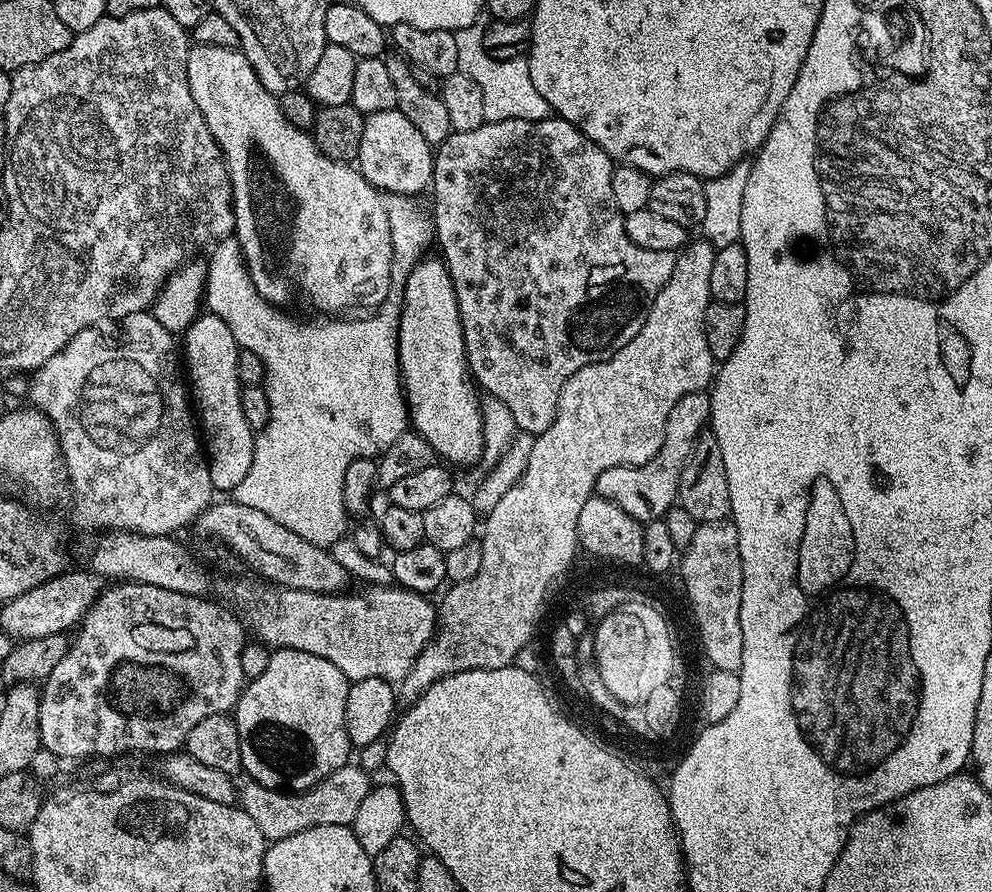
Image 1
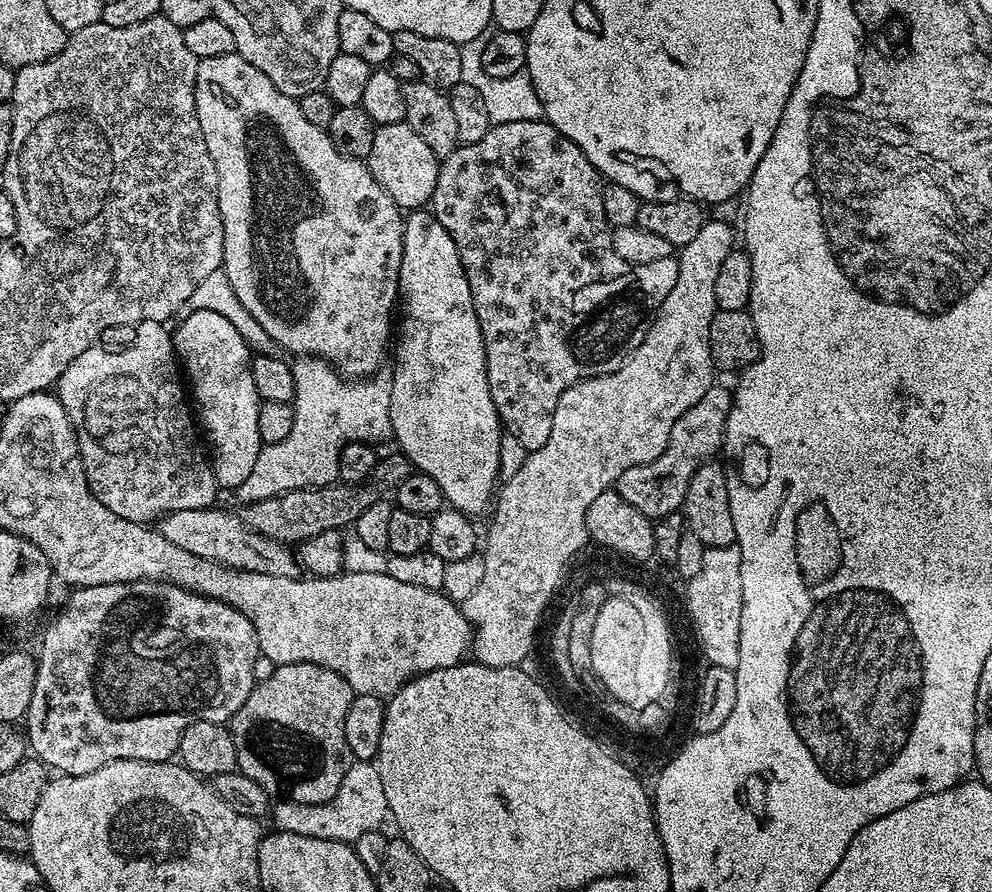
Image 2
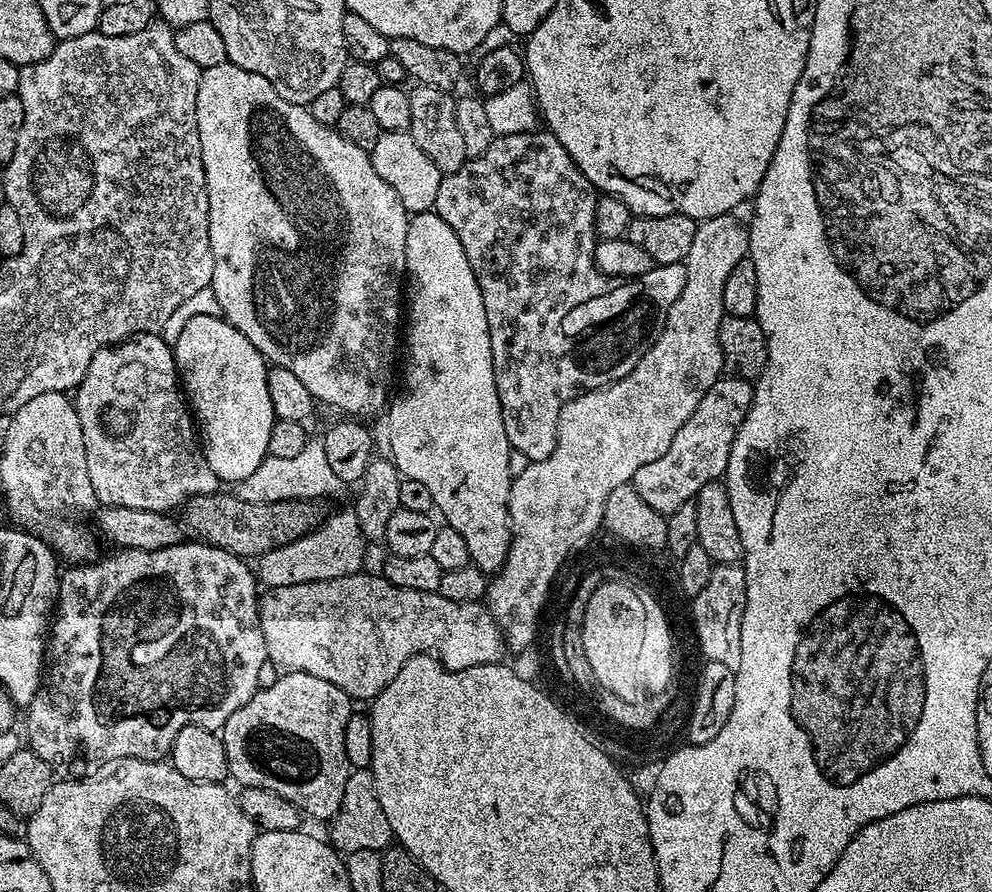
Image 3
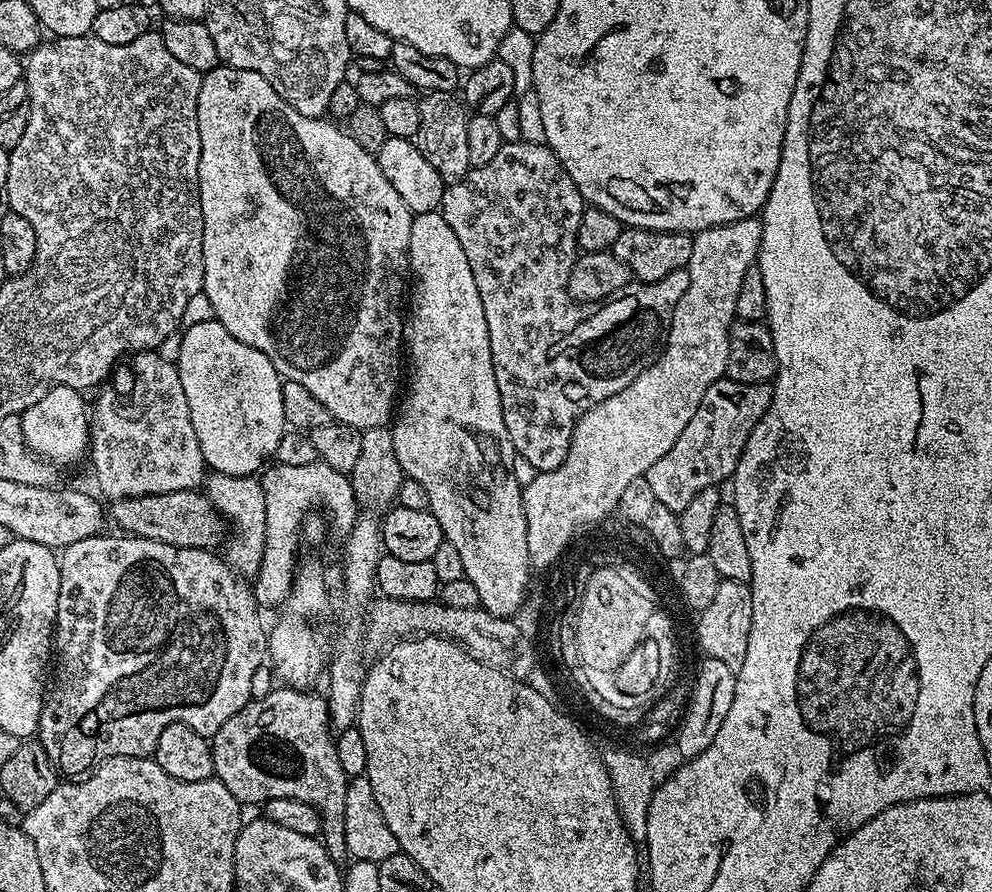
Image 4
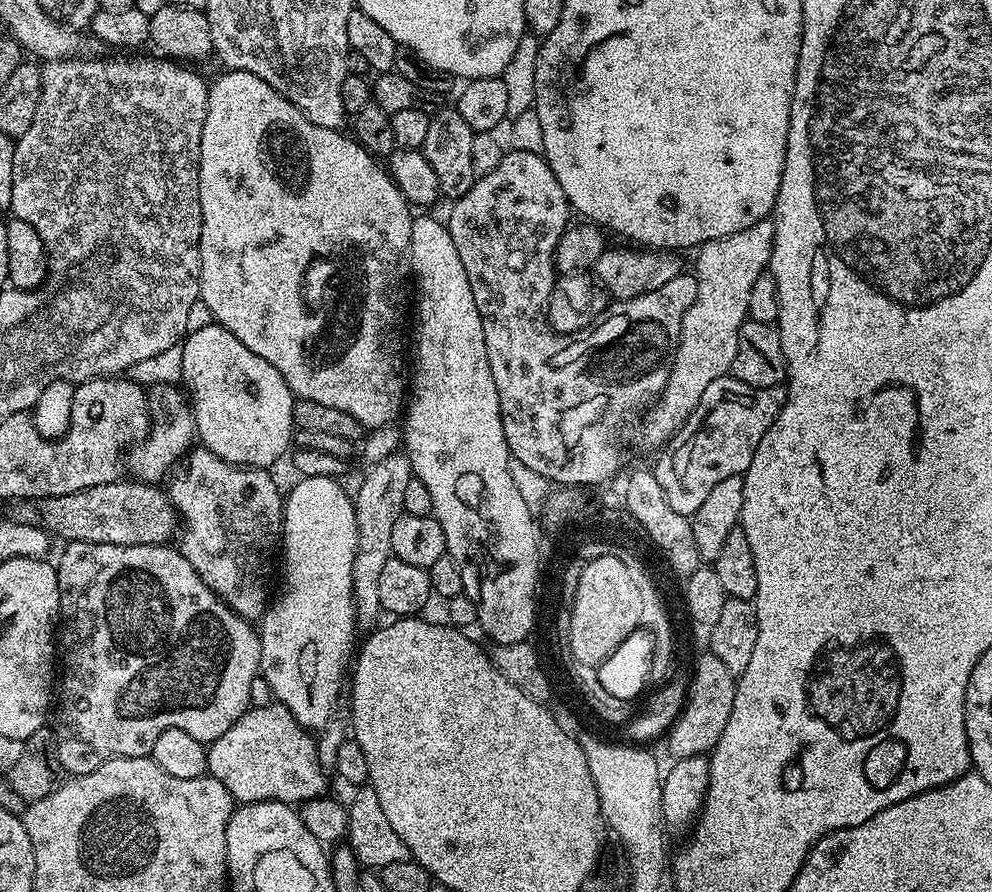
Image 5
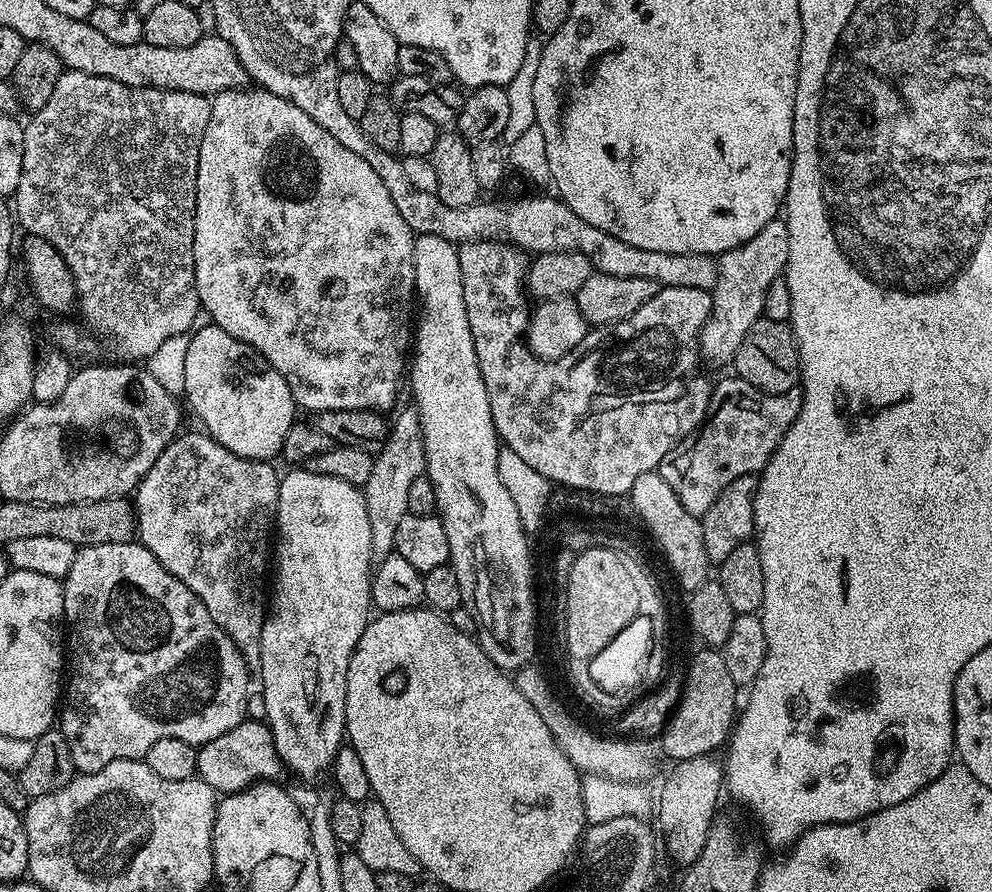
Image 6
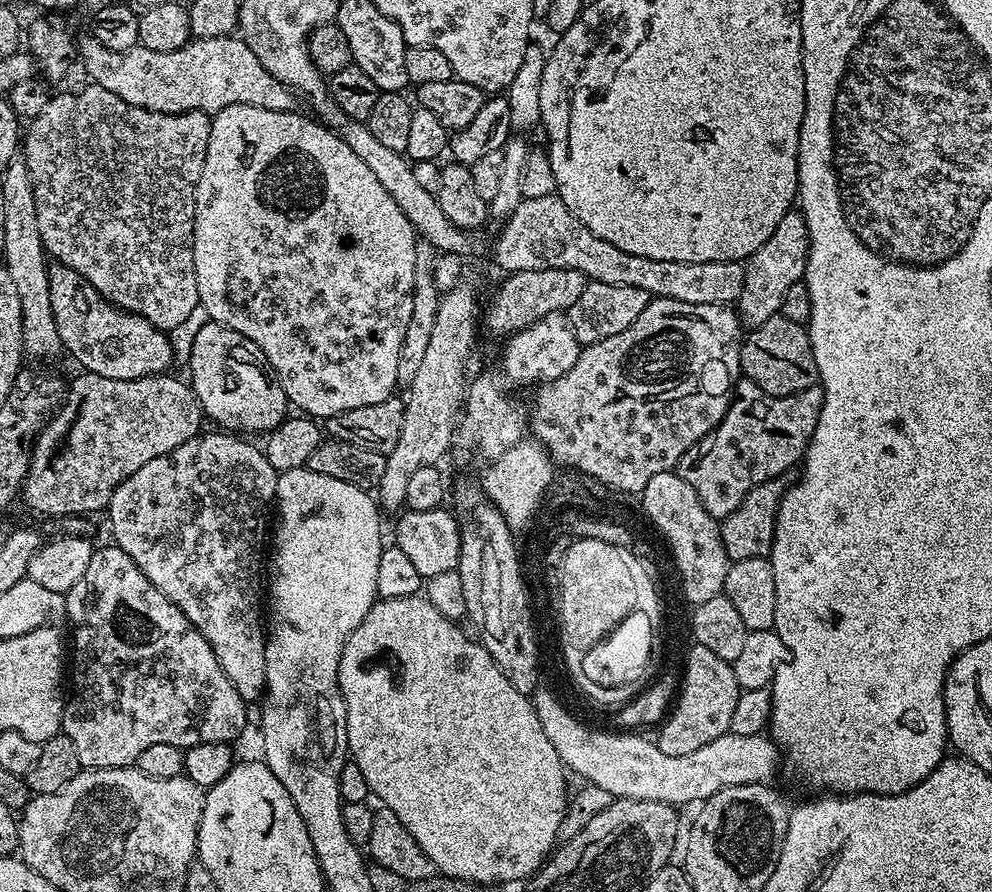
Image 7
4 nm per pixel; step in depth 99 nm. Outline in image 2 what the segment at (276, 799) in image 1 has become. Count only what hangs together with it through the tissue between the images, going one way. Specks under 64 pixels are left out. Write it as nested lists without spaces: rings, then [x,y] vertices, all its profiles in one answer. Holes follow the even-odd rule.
[[[357,760],[346,770],[346,778],[342,778],[342,786],[338,786],[338,794],[330,798],[330,802],[307,804],[293,800],[277,799],[270,808],[270,821],[276,832],[302,834],[306,838],[326,838],[334,842],[353,845],[362,834],[375,832],[383,820],[389,819],[386,790],[382,790],[382,778],[378,774],[375,763]]]

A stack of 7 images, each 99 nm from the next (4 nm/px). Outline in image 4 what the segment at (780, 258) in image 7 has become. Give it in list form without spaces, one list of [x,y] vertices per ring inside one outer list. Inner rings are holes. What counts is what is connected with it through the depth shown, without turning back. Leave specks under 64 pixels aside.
[[[756,218],[714,226],[692,236],[692,253],[687,266],[690,286],[686,286],[686,294],[682,294],[682,298],[678,298],[678,306],[674,306],[674,318],[670,322],[663,352],[651,366],[642,370],[642,374],[638,374],[638,378],[634,378],[634,382],[630,382],[630,386],[626,386],[626,390],[618,390],[618,394],[598,402],[577,420],[570,450],[562,466],[549,472],[537,472],[534,480],[522,488],[532,556],[537,564],[552,560],[572,535],[572,529],[609,511],[612,504],[622,498],[626,486],[630,486],[634,478],[648,475],[650,466],[654,466],[654,462],[658,462],[658,458],[678,442],[682,430],[686,430],[690,418],[694,418],[694,410],[698,410],[702,394],[706,394],[713,382],[727,373],[730,354],[728,331],[736,319],[738,289],[742,286],[742,278],[746,278],[746,270],[757,263],[761,242],[762,226]]]

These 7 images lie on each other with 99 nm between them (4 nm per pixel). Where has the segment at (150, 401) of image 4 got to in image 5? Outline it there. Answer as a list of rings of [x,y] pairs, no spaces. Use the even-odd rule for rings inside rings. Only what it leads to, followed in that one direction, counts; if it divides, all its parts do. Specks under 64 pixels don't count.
[[[175,384],[155,385],[154,399],[150,404],[150,427],[146,438],[141,439],[126,456],[127,471],[132,471],[131,479],[159,485],[160,479],[164,475],[167,477],[173,471],[171,468],[187,457],[196,439],[196,419],[192,417],[192,406],[187,395]]]

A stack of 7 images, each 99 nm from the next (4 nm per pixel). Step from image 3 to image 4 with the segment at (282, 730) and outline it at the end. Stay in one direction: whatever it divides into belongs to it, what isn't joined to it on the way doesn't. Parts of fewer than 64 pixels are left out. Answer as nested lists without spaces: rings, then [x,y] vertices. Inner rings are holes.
[[[276,686],[270,694],[266,694],[266,698],[258,698],[257,700],[249,700],[248,705],[242,710],[238,710],[238,714],[230,717],[223,726],[211,737],[212,753],[214,754],[214,770],[216,771],[215,779],[222,782],[222,786],[226,786],[226,790],[230,790],[230,794],[234,794],[234,798],[239,800],[241,805],[256,804],[263,806],[270,798],[298,798],[298,802],[306,802],[310,806],[314,806],[314,810],[318,810],[320,815],[320,827],[322,829],[322,843],[324,848],[330,854],[330,858],[334,863],[344,866],[349,863],[348,847],[346,846],[346,794],[350,777],[346,774],[346,770],[342,770],[342,762],[338,762],[338,750],[334,739],[334,729],[328,719],[328,702],[323,695],[315,696],[315,691],[301,690],[298,688],[290,688],[287,686]]]

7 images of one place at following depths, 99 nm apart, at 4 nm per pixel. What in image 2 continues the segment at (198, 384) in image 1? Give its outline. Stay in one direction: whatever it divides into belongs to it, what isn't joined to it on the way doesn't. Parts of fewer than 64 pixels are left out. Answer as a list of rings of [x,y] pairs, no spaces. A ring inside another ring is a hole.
[[[192,308],[189,313],[174,328],[176,354],[190,385],[199,427],[203,435],[204,432],[208,435],[207,447],[216,483],[221,489],[235,490],[250,478],[250,470],[254,470],[254,462],[258,462],[262,447],[258,434],[258,410],[262,401],[254,388],[253,353],[242,334],[234,330],[234,322],[230,318],[214,314],[214,310]]]

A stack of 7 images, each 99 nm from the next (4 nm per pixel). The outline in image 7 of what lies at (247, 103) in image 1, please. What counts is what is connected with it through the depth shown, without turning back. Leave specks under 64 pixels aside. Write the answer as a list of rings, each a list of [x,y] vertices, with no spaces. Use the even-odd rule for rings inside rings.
[[[235,104],[234,106],[226,106],[221,112],[217,112],[211,117],[212,125],[210,126],[210,142],[206,146],[206,162],[202,166],[202,174],[196,187],[196,213],[194,214],[192,249],[194,250],[194,274],[198,278],[199,305],[206,308],[209,321],[242,334],[242,338],[254,342],[254,346],[258,346],[258,350],[262,350],[262,354],[268,360],[269,369],[280,381],[289,405],[293,409],[313,418],[327,418],[334,414],[342,414],[342,410],[358,410],[358,406],[374,406],[378,402],[390,398],[397,391],[398,358],[402,351],[402,342],[409,325],[410,314],[413,313],[414,258],[418,237],[414,226],[410,226],[406,214],[402,214],[402,210],[398,210],[398,202],[394,202],[394,198],[390,198],[390,193],[378,183],[378,178],[371,172],[370,166],[366,166],[366,162],[362,162],[362,158],[358,158],[358,154],[354,154],[354,150],[350,150],[350,146],[346,146],[346,142],[339,134],[320,123],[319,119],[313,118],[311,115],[308,116],[303,116],[300,110],[283,112],[282,110],[268,110],[262,106]]]

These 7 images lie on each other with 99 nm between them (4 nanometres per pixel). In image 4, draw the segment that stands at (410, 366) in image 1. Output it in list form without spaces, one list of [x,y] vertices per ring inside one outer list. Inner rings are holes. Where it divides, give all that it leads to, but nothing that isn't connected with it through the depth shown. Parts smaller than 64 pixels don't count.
[[[437,210],[413,215],[410,226],[408,263],[411,275],[414,277],[414,288],[416,284],[416,309],[413,312],[411,309],[410,323],[406,328],[408,335],[406,352],[407,355],[408,352],[412,355],[412,377],[409,380],[407,377],[406,380],[406,392],[408,388],[409,396],[405,400],[403,397],[398,408],[398,415],[390,428],[393,434],[394,451],[398,462],[401,463],[403,475],[414,482],[422,482],[422,487],[426,489],[426,494],[430,497],[428,511],[434,514],[434,518],[438,518],[438,526],[442,526],[445,540],[448,540],[450,546],[455,546],[458,550],[464,567],[464,578],[472,582],[478,590],[479,607],[485,608],[492,616],[512,617],[517,607],[516,604],[521,604],[522,594],[525,591],[524,527],[527,525],[527,520],[524,513],[524,494],[511,469],[514,453],[510,434],[506,434],[506,422],[502,422],[502,406],[498,398],[498,382],[494,382],[494,362],[490,354],[490,334],[486,330],[486,314],[482,314],[482,298],[478,298],[478,285],[474,282],[470,262],[466,262],[466,253],[462,250],[462,245],[458,242],[454,230],[450,230],[450,222],[446,222],[443,212]]]

